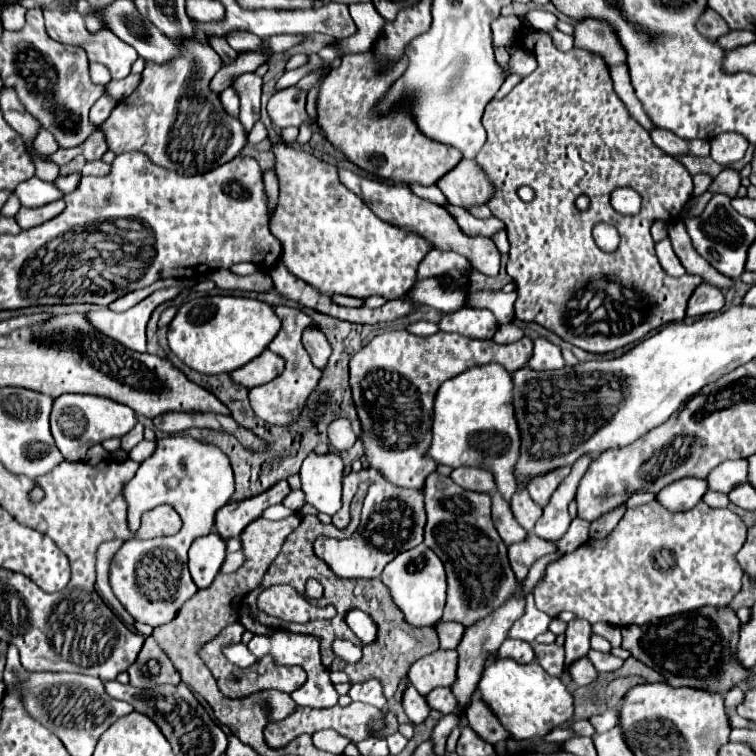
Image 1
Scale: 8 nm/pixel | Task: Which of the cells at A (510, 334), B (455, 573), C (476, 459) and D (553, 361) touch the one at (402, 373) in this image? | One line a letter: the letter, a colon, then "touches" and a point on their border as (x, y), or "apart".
A: touches (506, 343)
B: touches (427, 477)
C: touches (438, 390)
D: touches (532, 353)

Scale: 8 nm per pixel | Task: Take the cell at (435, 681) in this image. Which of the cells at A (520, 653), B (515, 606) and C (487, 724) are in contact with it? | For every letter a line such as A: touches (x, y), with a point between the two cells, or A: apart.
A: apart
B: touches (457, 668)
C: apart

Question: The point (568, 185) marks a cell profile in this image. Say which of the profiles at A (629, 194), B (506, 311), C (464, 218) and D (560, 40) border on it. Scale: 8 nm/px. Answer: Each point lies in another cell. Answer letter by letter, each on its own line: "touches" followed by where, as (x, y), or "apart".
A: touches (622, 213)
B: touches (513, 303)
C: touches (500, 219)
D: touches (557, 47)

